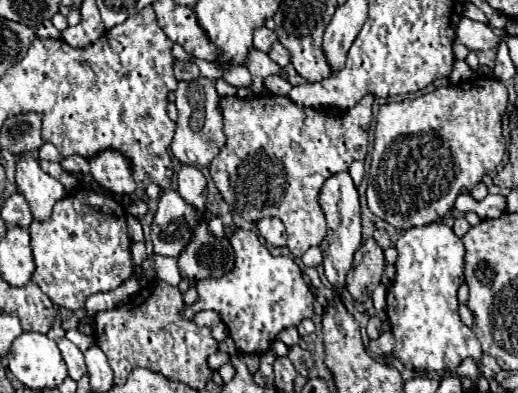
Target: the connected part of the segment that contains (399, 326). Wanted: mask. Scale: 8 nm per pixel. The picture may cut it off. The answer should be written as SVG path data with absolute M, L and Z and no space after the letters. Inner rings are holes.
M430 223L404 231L396 241L396 249L396 277L386 297L386 313L394 335L394 357L400 359L406 369L416 371L448 369L454 373L466 357L476 359L480 365L480 343L458 315L456 291L464 281L462 239L454 235L452 227Z

